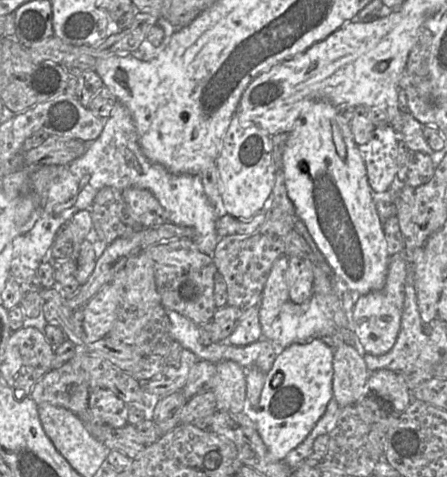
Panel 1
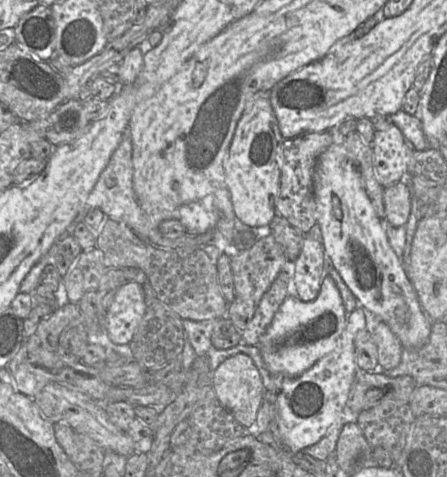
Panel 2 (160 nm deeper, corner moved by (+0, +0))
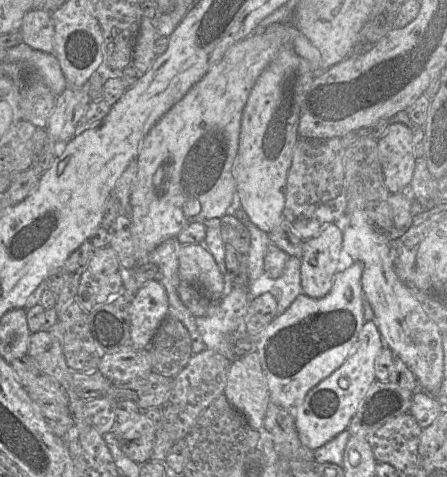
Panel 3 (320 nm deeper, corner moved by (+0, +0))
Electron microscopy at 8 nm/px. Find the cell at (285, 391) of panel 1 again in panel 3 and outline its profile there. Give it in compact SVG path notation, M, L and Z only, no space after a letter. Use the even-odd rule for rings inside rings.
M368 320L364 323L352 354L331 375L313 387L303 402L289 409L295 421L302 444L315 450L348 429L349 423L371 384L376 380L375 359L384 347L377 325Z

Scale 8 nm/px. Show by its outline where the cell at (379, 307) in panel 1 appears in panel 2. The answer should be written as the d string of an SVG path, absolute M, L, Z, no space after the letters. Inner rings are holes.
M379 320L371 337L378 349L378 364L383 370L397 367L401 361L403 347L389 326Z

